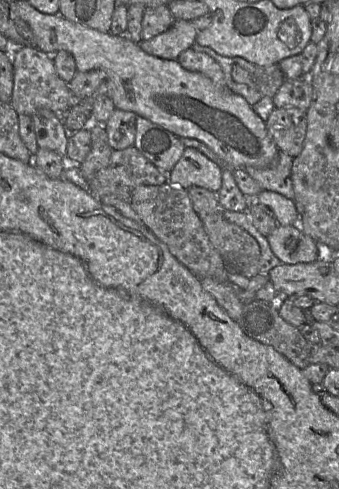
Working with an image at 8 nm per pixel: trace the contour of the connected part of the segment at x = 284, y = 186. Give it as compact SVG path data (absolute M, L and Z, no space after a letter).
M279 150L275 162L267 167L242 167L263 190L278 192L294 200L291 167L294 157Z

